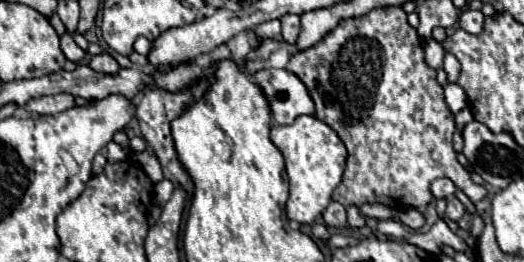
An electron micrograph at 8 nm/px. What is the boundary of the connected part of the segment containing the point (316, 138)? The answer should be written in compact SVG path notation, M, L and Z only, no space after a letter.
M300 116L288 126L272 126L270 140L284 156L290 198L286 202L286 216L300 224L312 224L332 200L332 190L340 184L346 166L346 148L338 134L316 116Z

